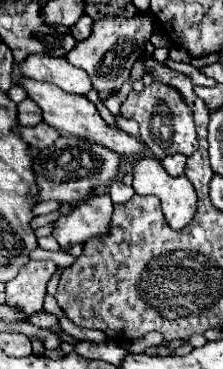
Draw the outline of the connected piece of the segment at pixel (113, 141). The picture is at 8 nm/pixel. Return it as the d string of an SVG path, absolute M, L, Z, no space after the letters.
M20 78L18 80L20 86L26 88L28 96L32 100L38 102L38 106L42 108L42 114L44 114L44 122L56 130L64 130L72 136L78 136L78 138L86 138L90 142L98 142L100 146L106 146L118 154L124 154L124 156L144 156L146 152L146 144L142 144L136 136L120 130L118 126L108 126L96 104L92 100L88 100L86 96L82 94L68 94L68 92L62 92L56 84L50 84L50 82L38 82L38 80L30 80L30 78Z

